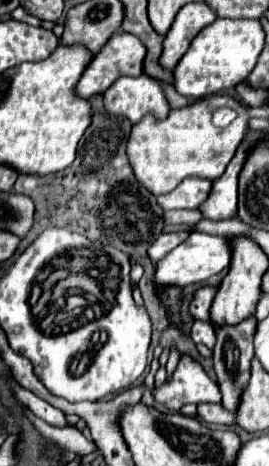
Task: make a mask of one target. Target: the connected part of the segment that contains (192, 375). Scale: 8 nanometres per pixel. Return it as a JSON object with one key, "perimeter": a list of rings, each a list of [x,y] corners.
{"perimeter":[[[183,354],[171,378],[153,390],[153,398],[171,412],[177,412],[183,404],[221,402],[217,382],[189,354]]]}

